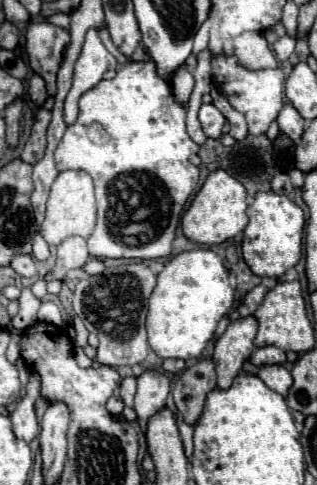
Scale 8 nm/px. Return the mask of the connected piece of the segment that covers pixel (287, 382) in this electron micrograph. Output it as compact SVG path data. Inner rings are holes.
M261 366L257 376L281 396L285 396L293 384L293 376L287 366Z

